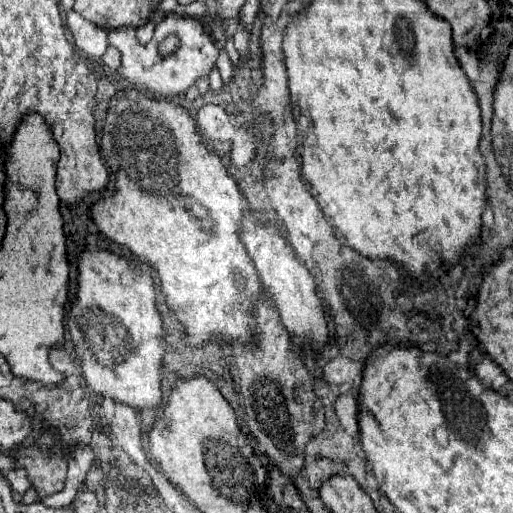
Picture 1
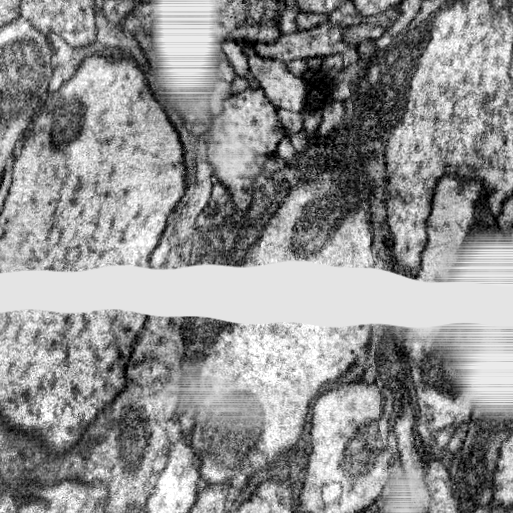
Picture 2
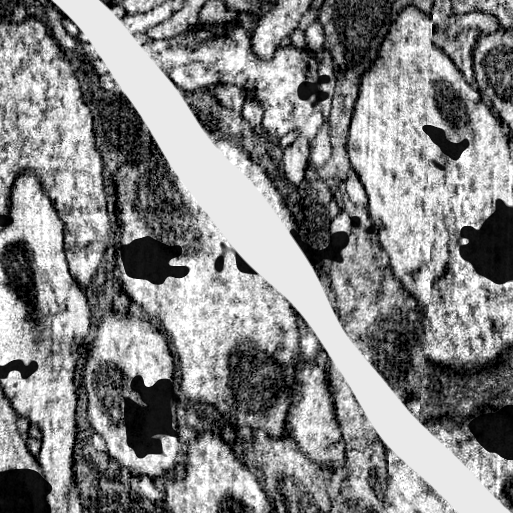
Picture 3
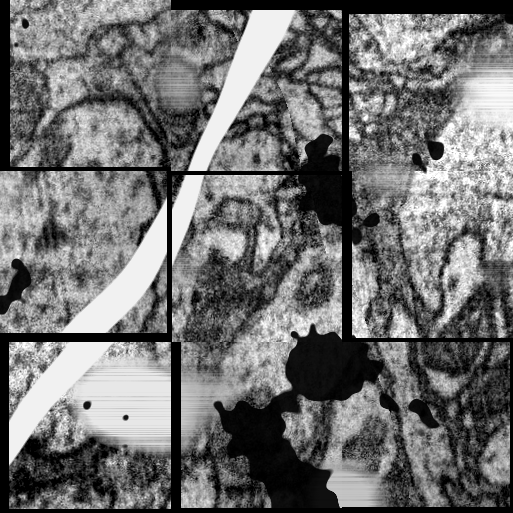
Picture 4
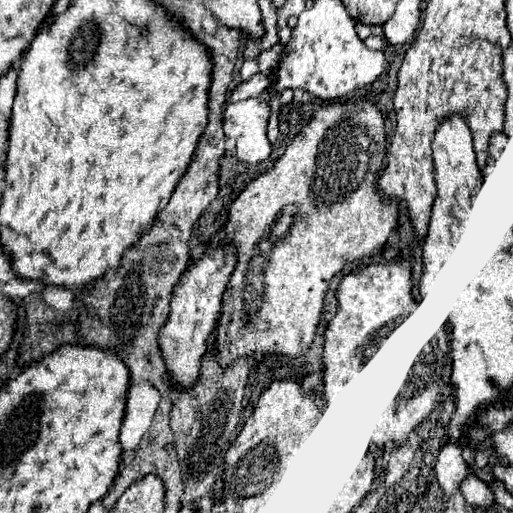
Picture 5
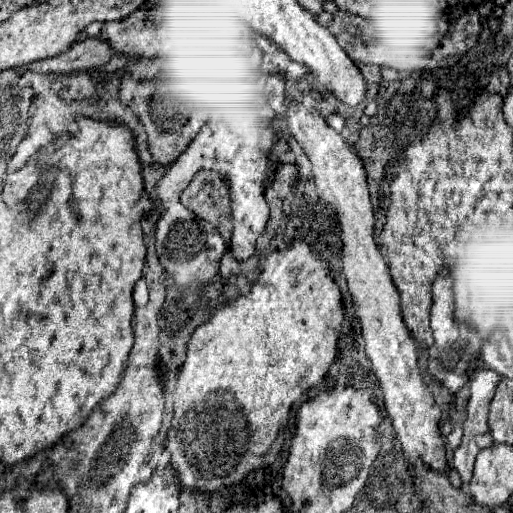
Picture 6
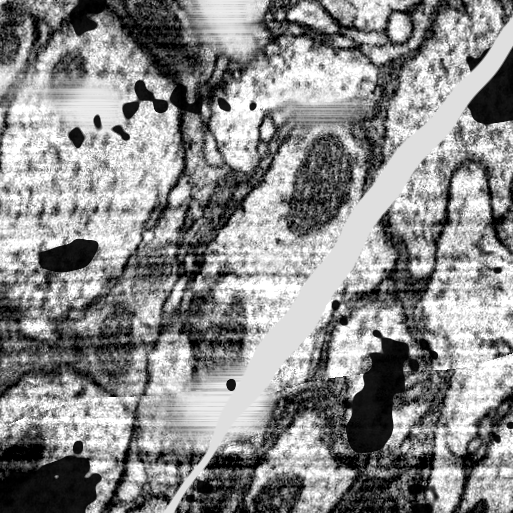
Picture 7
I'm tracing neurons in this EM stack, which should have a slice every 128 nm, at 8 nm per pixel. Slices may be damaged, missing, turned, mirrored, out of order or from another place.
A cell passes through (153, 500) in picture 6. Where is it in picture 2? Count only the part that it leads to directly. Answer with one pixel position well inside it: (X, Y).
(177, 489)

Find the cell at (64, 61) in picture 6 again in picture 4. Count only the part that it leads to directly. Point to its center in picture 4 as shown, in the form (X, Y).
(117, 39)

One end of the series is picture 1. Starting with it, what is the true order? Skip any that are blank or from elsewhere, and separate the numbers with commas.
1, 5, 7, 3, 2, 4, 6

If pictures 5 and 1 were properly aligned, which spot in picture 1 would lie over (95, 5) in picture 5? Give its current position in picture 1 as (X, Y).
(402, 17)

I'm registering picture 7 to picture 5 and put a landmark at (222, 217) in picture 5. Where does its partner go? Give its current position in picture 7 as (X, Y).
(219, 227)

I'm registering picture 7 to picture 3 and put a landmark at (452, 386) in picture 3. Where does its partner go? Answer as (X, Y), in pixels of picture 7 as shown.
(50, 379)

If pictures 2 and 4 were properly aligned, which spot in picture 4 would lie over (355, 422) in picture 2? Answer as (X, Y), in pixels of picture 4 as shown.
(365, 401)

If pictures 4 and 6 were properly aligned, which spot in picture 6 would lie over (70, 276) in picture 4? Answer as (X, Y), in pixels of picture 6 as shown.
(84, 279)

